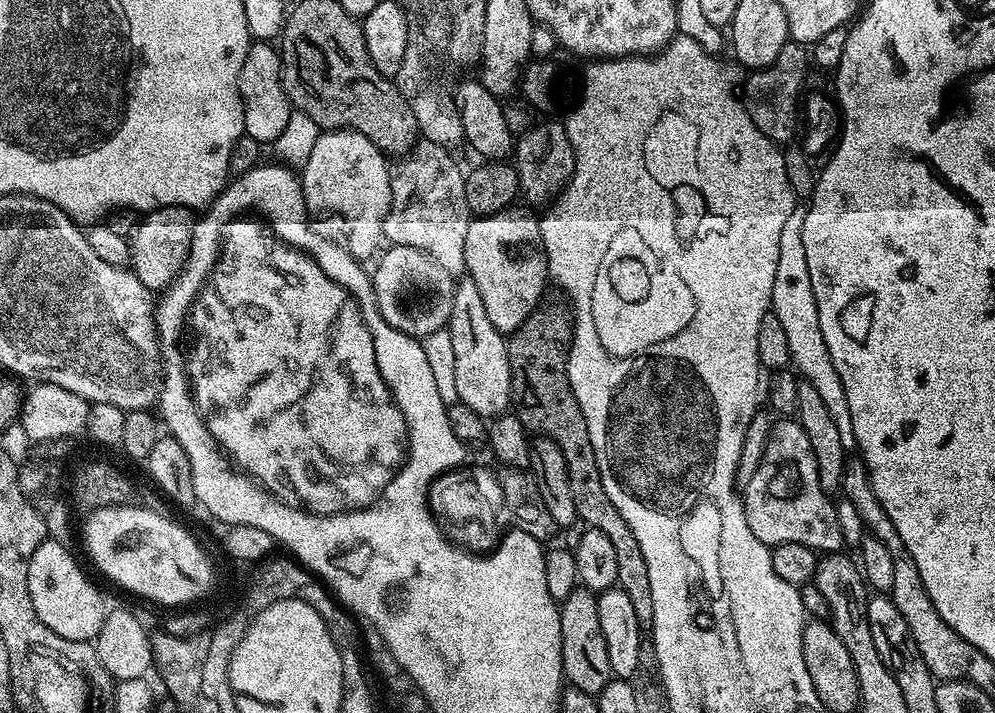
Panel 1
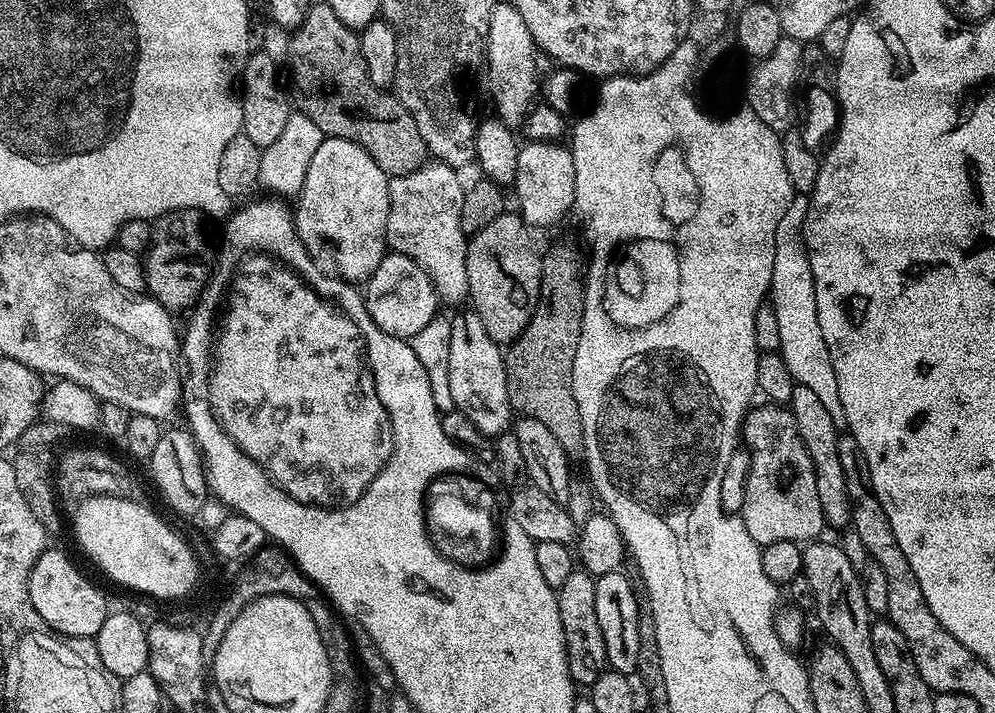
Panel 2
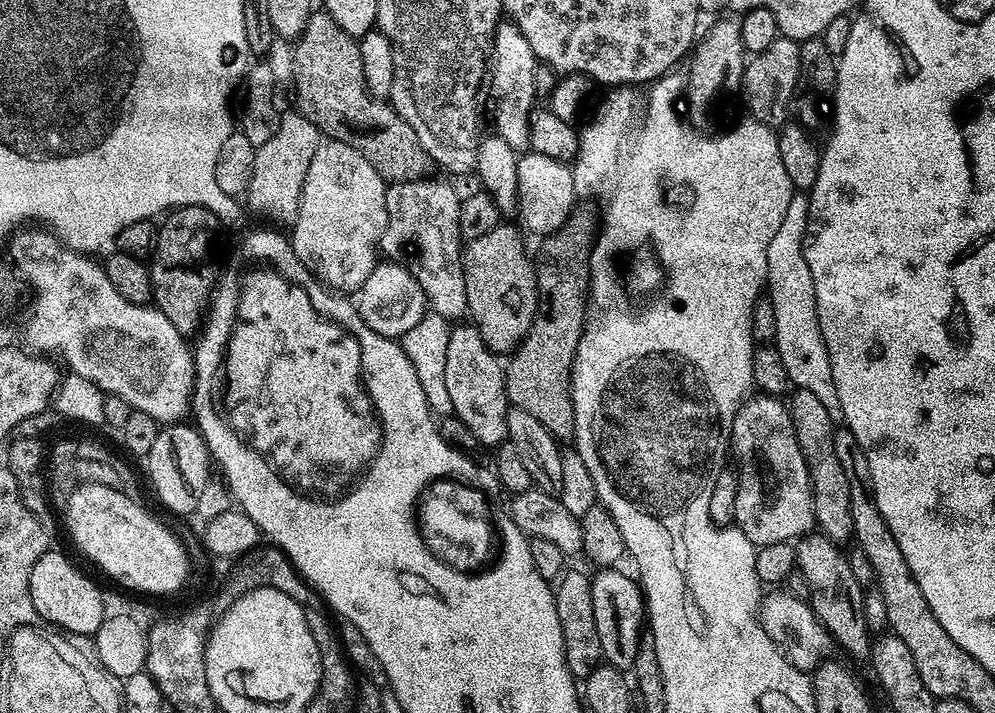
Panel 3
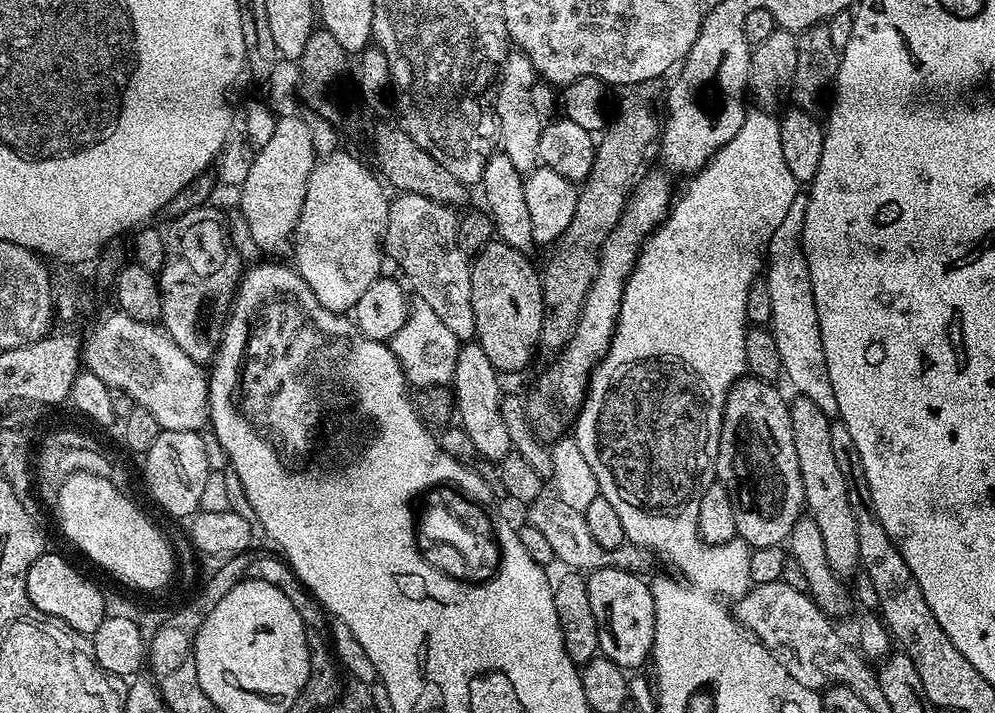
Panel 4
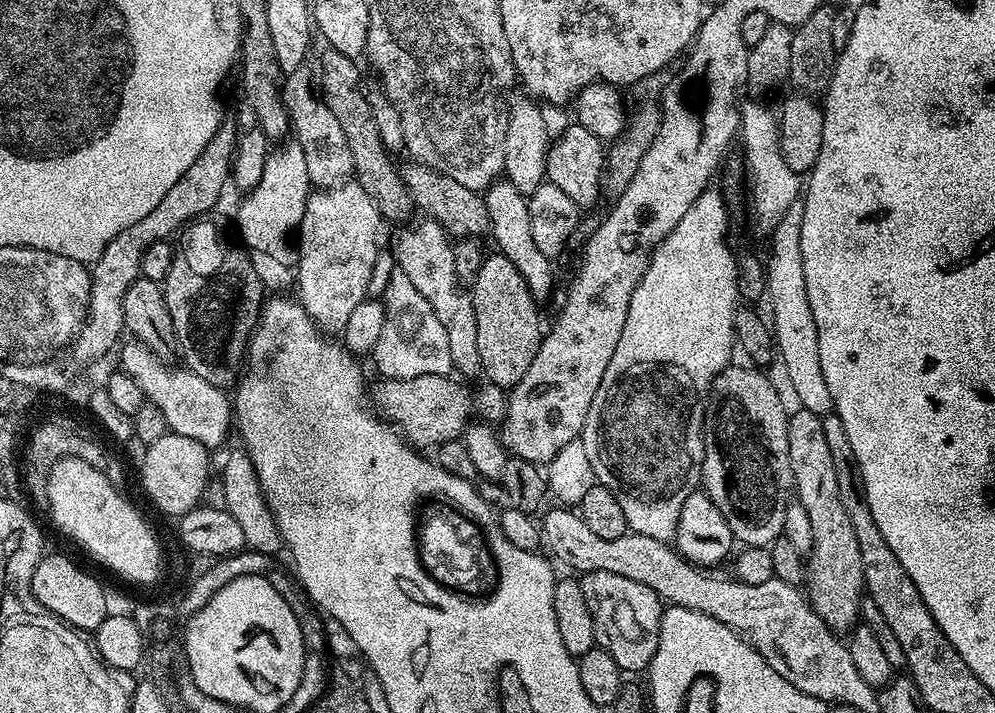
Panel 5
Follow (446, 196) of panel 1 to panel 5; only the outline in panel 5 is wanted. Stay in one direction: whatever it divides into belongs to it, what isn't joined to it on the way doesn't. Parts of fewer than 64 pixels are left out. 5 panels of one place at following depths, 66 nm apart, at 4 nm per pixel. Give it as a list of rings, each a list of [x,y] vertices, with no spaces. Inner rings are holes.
[[[412,218],[403,225],[396,236],[395,267],[414,282],[414,287],[430,302],[430,310],[438,314],[438,322],[446,326],[446,339],[450,341],[450,358],[453,369],[464,376],[481,371],[478,358],[478,322],[474,319],[471,295],[462,289],[462,281],[456,276],[453,241],[446,229],[431,218]]]

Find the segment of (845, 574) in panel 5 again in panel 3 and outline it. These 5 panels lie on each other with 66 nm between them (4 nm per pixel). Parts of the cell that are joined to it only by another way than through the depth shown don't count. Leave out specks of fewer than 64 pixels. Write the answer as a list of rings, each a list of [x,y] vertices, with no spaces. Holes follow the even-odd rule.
[[[796,388],[791,396],[792,401],[789,399],[786,407],[792,416],[798,446],[802,450],[810,474],[816,511],[816,528],[834,541],[851,541],[853,534],[852,515],[850,514],[850,482],[846,478],[846,470],[842,470],[842,462],[838,462],[838,454],[834,454],[834,434],[836,433],[834,422],[830,414],[826,414],[826,406],[822,406],[822,401],[815,394],[810,394],[810,390]]]

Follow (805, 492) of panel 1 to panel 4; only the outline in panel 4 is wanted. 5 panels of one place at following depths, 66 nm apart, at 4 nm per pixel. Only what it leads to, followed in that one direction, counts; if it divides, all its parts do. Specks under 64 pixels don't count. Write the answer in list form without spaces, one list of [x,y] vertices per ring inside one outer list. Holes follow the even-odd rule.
[[[751,374],[732,385],[724,407],[722,443],[718,446],[716,455],[715,479],[731,494],[737,537],[745,540],[751,549],[783,545],[794,522],[798,522],[806,508],[802,470],[798,470],[798,453],[794,451],[794,430],[788,413],[789,401],[780,397],[776,387],[775,383],[757,380]]]

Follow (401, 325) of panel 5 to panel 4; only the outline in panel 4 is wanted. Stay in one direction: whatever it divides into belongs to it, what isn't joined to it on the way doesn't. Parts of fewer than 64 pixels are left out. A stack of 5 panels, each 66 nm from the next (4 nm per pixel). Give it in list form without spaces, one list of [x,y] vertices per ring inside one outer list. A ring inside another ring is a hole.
[[[419,302],[409,307],[402,330],[398,330],[398,334],[394,334],[390,341],[392,353],[398,358],[409,385],[416,387],[417,384],[421,390],[451,385],[460,345],[461,341],[454,334],[450,334],[446,322],[442,322],[442,318],[438,318],[438,314],[430,310],[430,306]]]

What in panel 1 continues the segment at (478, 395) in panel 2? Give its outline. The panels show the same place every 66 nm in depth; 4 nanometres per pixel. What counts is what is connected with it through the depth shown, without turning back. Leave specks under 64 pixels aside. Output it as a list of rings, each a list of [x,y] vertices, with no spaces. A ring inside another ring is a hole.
[[[467,278],[455,281],[454,306],[446,325],[454,338],[454,379],[458,386],[459,403],[470,406],[474,414],[485,418],[505,415],[510,408],[512,371],[505,333],[494,330],[478,295],[478,286]]]

